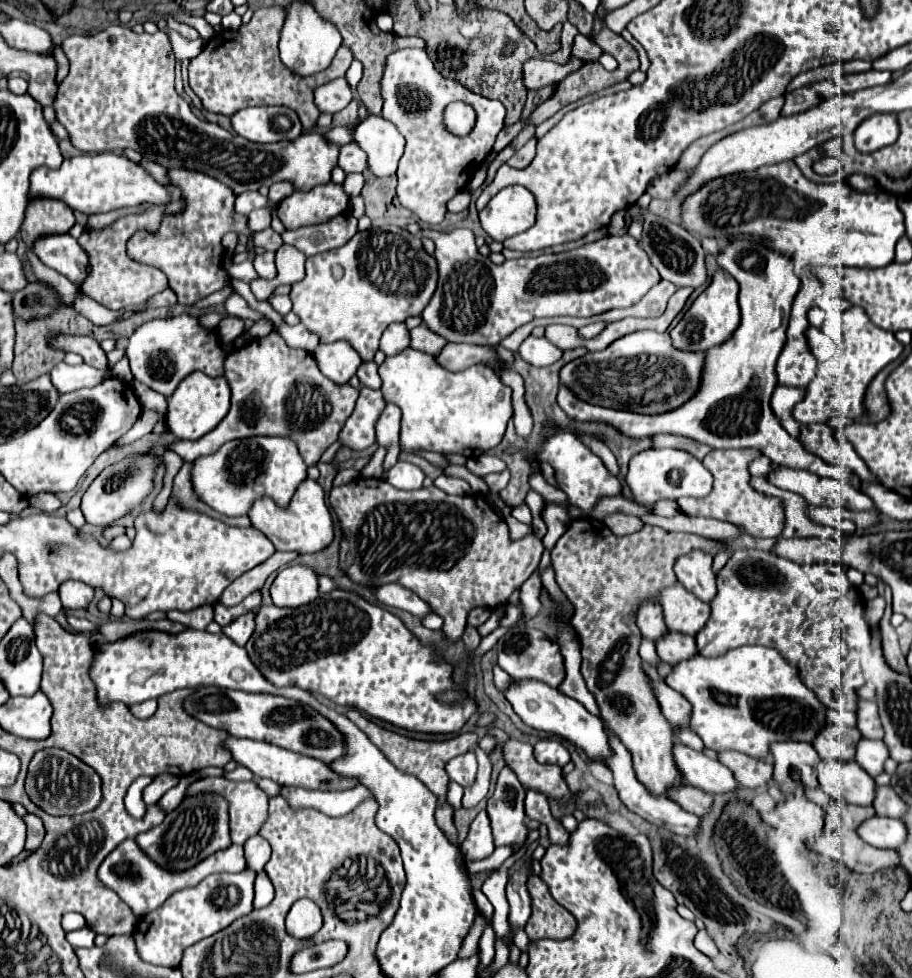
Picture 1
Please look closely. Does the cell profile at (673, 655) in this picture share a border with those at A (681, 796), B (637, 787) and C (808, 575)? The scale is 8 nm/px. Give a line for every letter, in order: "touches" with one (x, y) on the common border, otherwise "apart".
A: apart
B: apart
C: touches (695, 643)

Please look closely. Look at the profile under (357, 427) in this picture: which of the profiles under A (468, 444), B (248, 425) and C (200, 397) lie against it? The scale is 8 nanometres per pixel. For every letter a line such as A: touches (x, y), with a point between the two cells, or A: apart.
A: touches (382, 395)
B: touches (350, 415)
C: apart

